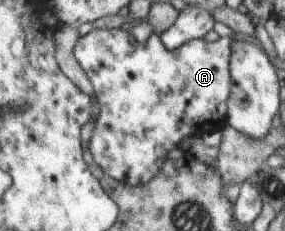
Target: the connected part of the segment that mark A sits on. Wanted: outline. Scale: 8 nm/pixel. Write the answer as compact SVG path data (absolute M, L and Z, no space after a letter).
M121 27L104 30L93 28L89 33L79 38L79 41L77 41L74 47L74 56L85 70L87 77L91 80L94 92L96 93L95 101L99 102L100 107L99 116L95 117L96 127L88 142L89 151L91 151L91 155L93 155L93 161L101 167L106 175L117 181L124 181L130 186L148 184L149 181L157 177L163 165L167 163L165 161L167 153L169 153L173 147L177 147L185 137L189 137L189 135L202 136L204 133L211 133L211 131L220 131L228 125L226 114L228 113L228 101L229 96L231 95L232 82L230 74L231 44L232 39L229 36L220 37L213 42L207 42L203 38L197 38L196 40L189 41L187 44L183 44L176 50L170 50L165 47L161 37L155 32L149 36L146 43L141 43L135 40L133 34L131 34L129 30L123 30Z

